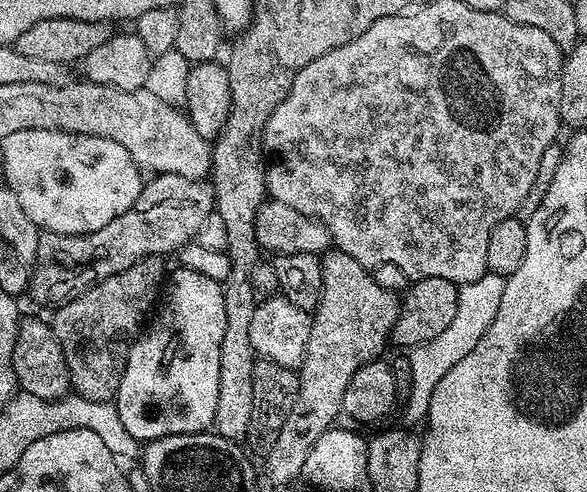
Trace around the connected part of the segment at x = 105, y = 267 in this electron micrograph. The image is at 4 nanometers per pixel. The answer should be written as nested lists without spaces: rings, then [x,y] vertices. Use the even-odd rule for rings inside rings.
[[[160,175],[143,184],[134,207],[121,217],[113,217],[105,229],[84,235],[66,235],[43,231],[37,245],[37,257],[31,267],[29,295],[39,303],[58,305],[75,299],[105,277],[129,269],[138,259],[150,255],[167,257],[192,242],[205,217],[215,210],[215,188],[210,182],[180,175]]]

